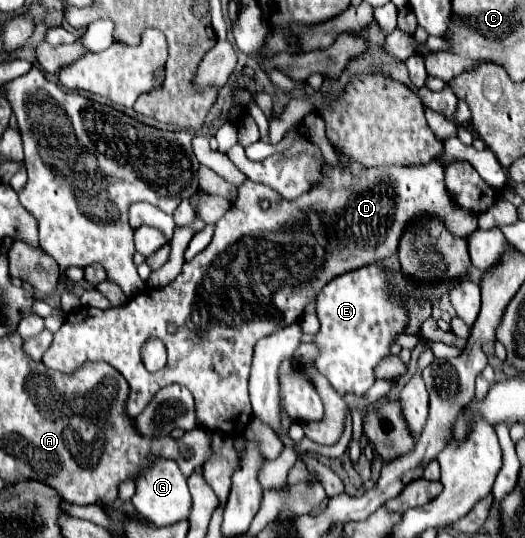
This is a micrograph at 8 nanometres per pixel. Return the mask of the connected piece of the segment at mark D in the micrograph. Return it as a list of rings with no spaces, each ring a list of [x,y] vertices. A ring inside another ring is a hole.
[[[297,135],[293,145],[285,149],[281,155],[283,157],[311,155],[311,157],[321,159],[323,181],[311,187],[311,191],[307,191],[303,197],[285,201],[271,187],[245,179],[237,187],[237,197],[231,203],[231,209],[217,221],[217,231],[211,245],[203,249],[197,257],[187,261],[183,265],[183,271],[169,285],[149,287],[143,293],[129,299],[125,305],[113,307],[107,311],[101,311],[95,307],[79,307],[77,311],[69,313],[61,329],[55,333],[51,347],[45,351],[43,363],[63,373],[71,373],[73,369],[83,365],[83,361],[105,361],[113,365],[115,369],[121,369],[121,375],[127,379],[131,387],[131,395],[127,401],[127,413],[131,417],[137,417],[139,411],[143,411],[149,405],[149,401],[155,397],[159,389],[173,383],[183,385],[191,391],[195,399],[197,419],[203,427],[207,427],[209,431],[227,431],[227,435],[231,437],[243,435],[245,427],[253,419],[249,393],[247,393],[247,381],[249,381],[253,347],[261,337],[267,337],[275,333],[277,329],[295,323],[305,311],[309,297],[315,297],[331,279],[343,273],[355,271],[359,267],[371,265],[371,263],[381,263],[383,259],[395,255],[405,227],[415,219],[435,217],[455,237],[469,235],[471,231],[475,231],[477,215],[463,211],[463,207],[455,205],[455,201],[445,189],[443,171],[447,165],[455,161],[471,163],[475,171],[499,192],[507,183],[503,167],[499,165],[497,157],[491,151],[475,151],[473,147],[465,147],[457,137],[445,139],[443,153],[435,157],[433,161],[425,165],[411,165],[411,167],[401,167],[401,165],[363,167],[359,161],[349,157],[339,147],[335,147],[335,151],[345,159],[345,167],[327,163],[325,157],[321,155],[321,149],[313,141],[309,141],[303,135]],[[263,197],[271,201],[271,207],[267,211],[259,207],[259,199]],[[227,293],[233,293],[233,299],[229,299]],[[169,321],[175,321],[175,325],[179,327],[175,335],[167,333]],[[153,337],[161,339],[167,345],[167,353],[169,353],[169,361],[165,369],[159,373],[149,373],[139,357],[141,345]],[[215,359],[225,359],[227,371],[217,367]]]

